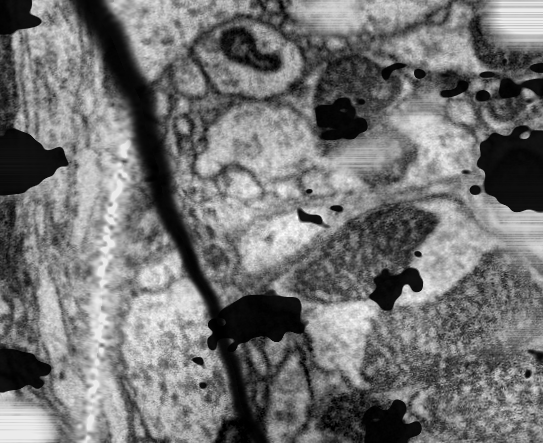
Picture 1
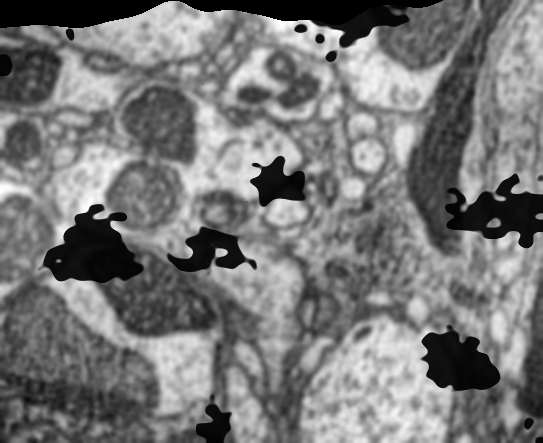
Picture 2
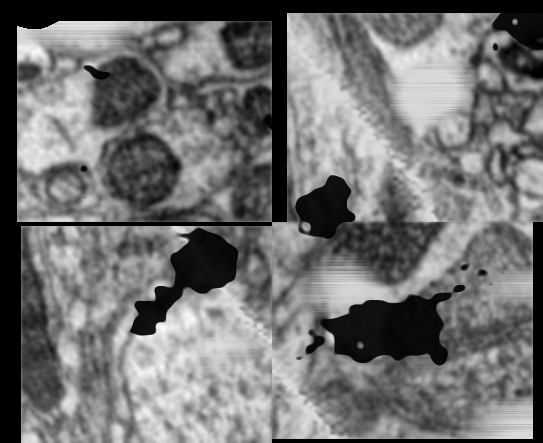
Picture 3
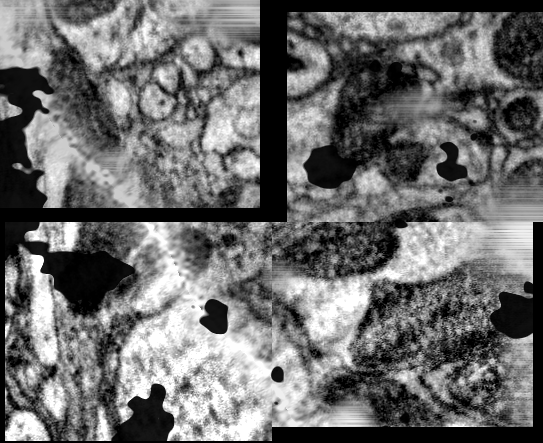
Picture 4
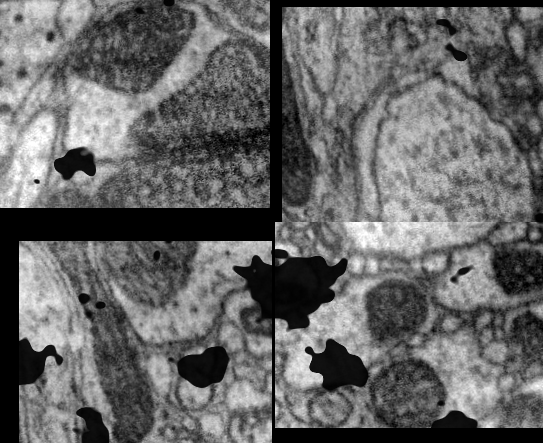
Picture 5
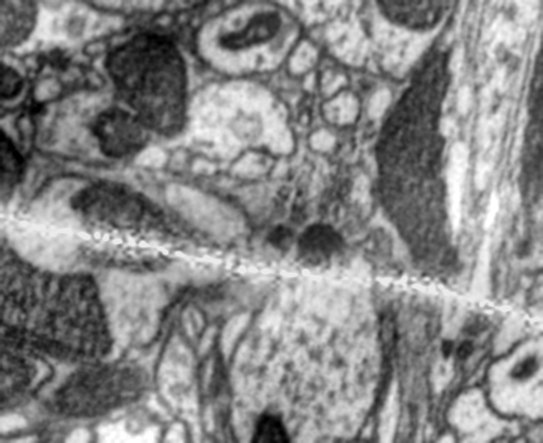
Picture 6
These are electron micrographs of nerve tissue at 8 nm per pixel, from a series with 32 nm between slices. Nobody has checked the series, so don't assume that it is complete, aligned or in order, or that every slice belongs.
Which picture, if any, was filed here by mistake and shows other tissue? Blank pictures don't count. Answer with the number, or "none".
none

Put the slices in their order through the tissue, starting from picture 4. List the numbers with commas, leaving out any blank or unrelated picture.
4, 6, 1, 2, 3, 5

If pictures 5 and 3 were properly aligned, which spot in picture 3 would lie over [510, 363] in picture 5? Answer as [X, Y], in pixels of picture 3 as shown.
[245, 135]

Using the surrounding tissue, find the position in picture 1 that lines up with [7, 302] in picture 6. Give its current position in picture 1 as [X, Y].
[468, 333]

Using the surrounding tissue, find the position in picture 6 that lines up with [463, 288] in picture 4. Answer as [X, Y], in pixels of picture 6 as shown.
[6, 279]

